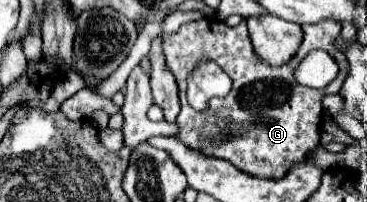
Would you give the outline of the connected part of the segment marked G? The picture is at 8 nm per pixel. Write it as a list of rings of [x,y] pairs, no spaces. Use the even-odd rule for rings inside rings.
[[[200,19],[180,25],[180,29],[172,35],[164,35],[162,47],[166,53],[166,63],[178,81],[182,99],[182,113],[176,121],[176,139],[180,139],[190,149],[200,151],[202,155],[226,159],[236,169],[262,179],[282,179],[292,165],[306,161],[306,155],[318,147],[322,95],[338,93],[348,73],[348,59],[332,45],[332,41],[340,35],[342,29],[336,21],[320,21],[301,27],[303,40],[298,53],[290,59],[290,69],[272,69],[270,65],[260,61],[260,57],[256,57],[254,49],[250,47],[250,37],[244,21],[238,27],[228,27],[226,23],[216,19]],[[312,49],[330,51],[340,69],[336,79],[328,83],[322,91],[304,87],[294,79],[294,69]],[[202,59],[216,61],[228,73],[234,85],[224,99],[212,99],[206,111],[200,113],[188,105],[186,79],[188,73]]]

